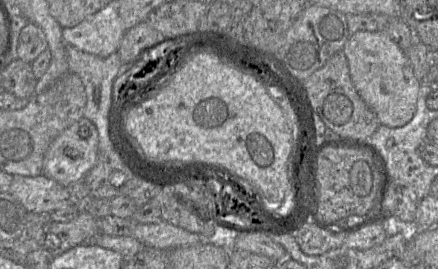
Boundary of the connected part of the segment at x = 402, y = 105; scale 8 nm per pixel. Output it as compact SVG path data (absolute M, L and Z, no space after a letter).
M385 30L355 32L345 42L342 52L354 88L375 114L379 124L390 128L406 125L416 111L420 83L413 74L405 52Z

